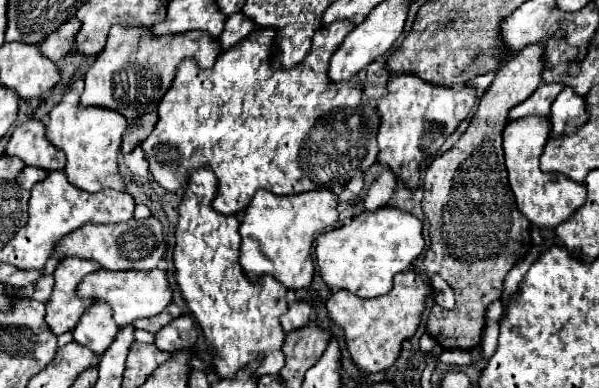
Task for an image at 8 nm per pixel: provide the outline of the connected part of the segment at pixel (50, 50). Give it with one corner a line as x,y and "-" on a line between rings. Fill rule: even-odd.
76,17
68,25
56,29
56,33
52,33
52,37
48,37
44,45
40,45
40,51
44,53
44,57
48,57
54,63
66,57
74,49
74,35
78,29
80,29
80,21

